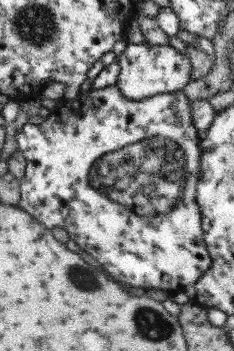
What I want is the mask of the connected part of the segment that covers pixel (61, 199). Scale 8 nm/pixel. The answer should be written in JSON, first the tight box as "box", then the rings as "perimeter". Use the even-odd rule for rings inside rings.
{"box":[16,83,212,294],"perimeter":[[[115,83],[103,89],[90,89],[86,92],[80,92],[75,98],[75,103],[67,101],[67,117],[65,119],[59,115],[59,104],[57,103],[41,124],[27,122],[16,135],[18,151],[23,152],[29,163],[29,167],[20,180],[21,199],[18,206],[39,220],[49,230],[54,227],[63,228],[80,249],[83,249],[89,255],[93,255],[101,263],[101,267],[107,273],[111,273],[111,277],[115,281],[129,285],[129,287],[163,289],[170,294],[184,292],[188,285],[194,285],[212,266],[212,259],[202,230],[201,208],[196,202],[196,189],[201,173],[201,151],[199,151],[201,134],[193,123],[190,102],[190,99],[182,90],[153,95],[141,100],[130,100],[121,93],[119,86]]]}

